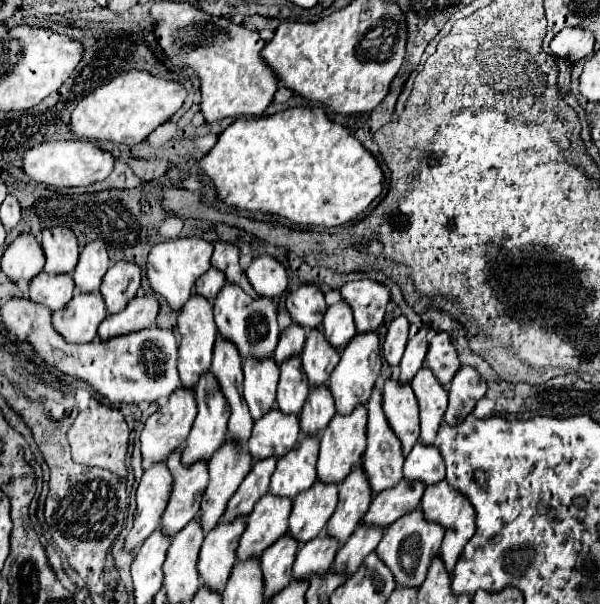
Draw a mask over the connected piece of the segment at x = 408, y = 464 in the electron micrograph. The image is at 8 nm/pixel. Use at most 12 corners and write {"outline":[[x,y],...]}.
{"outline":[[420,444],[406,456],[404,478],[426,486],[446,476],[440,450]]}

